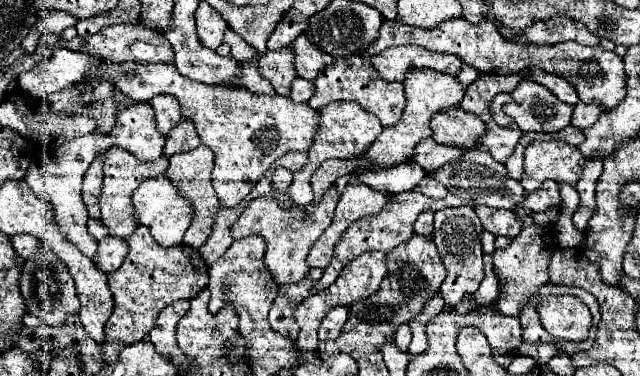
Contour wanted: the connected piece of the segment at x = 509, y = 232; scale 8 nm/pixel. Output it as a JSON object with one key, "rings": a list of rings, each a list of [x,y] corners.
{"rings":[[[475,207],[481,225],[485,231],[497,235],[507,235],[507,237],[517,237],[523,229],[523,223],[519,221],[519,217],[513,211],[505,211],[505,209],[489,209],[489,207]]]}

